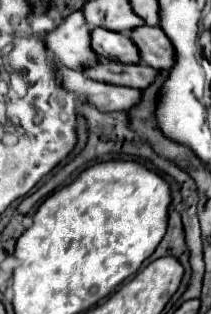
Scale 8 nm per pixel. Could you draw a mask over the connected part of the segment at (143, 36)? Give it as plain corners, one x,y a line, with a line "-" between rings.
137,26
131,32
131,40
139,50
141,64
147,64
155,70
167,70
173,66
173,44
169,44
169,38
161,32
161,28
153,26

